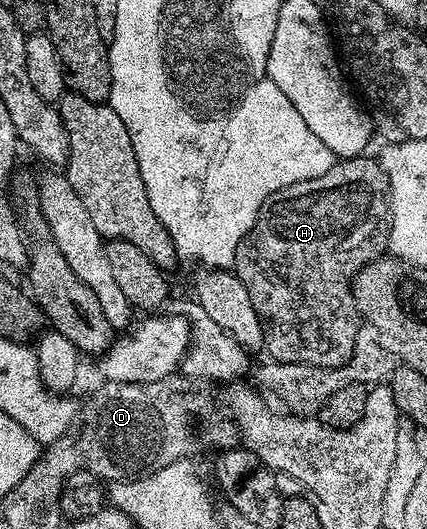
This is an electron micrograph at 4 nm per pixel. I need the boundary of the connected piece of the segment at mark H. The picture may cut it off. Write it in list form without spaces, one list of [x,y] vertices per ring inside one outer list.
[[[358,156],[334,161],[333,166],[327,172],[323,172],[323,176],[315,176],[315,180],[303,180],[299,184],[291,184],[287,188],[272,194],[263,204],[251,232],[247,232],[247,236],[243,236],[239,248],[235,248],[232,269],[235,271],[237,279],[243,284],[243,288],[247,288],[247,296],[251,296],[251,304],[261,321],[263,346],[264,349],[269,349],[270,355],[268,357],[272,361],[317,365],[319,368],[335,369],[337,366],[344,365],[352,356],[356,334],[362,329],[363,322],[357,312],[351,285],[354,275],[353,266],[357,266],[357,258],[349,258],[349,250],[353,250],[353,246],[357,246],[357,242],[361,242],[361,238],[380,231],[390,217],[389,181],[383,172],[380,161],[376,157],[369,157]]]

